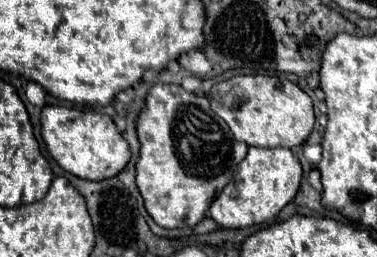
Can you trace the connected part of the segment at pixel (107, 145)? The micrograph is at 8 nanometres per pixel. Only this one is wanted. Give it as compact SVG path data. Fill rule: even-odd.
M43 106L41 110L41 136L49 156L69 174L85 180L103 180L117 176L129 162L129 144L117 130L115 122L93 110L75 110L65 106Z

